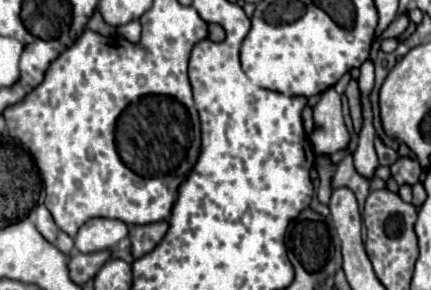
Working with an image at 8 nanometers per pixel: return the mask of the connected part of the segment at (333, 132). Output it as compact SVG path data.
M334 88L326 90L314 106L314 126L316 130L312 132L310 142L316 154L332 154L348 146L350 134L342 120L340 96Z

